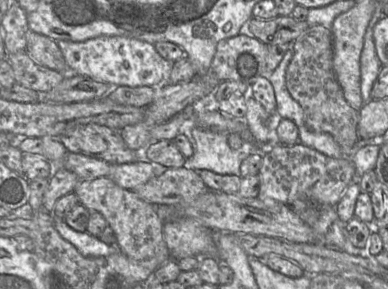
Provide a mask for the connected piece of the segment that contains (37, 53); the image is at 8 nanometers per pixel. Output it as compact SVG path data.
M31 31L27 32L26 52L38 65L52 70L65 72L66 62L57 42L45 35Z

